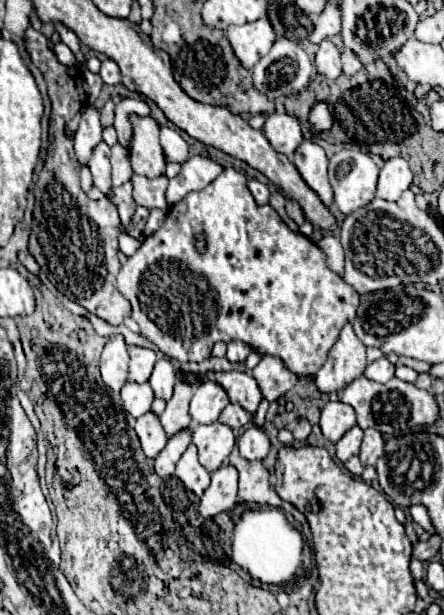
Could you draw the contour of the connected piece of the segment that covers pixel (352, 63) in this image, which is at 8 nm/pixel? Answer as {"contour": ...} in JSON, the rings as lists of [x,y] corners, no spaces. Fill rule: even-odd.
{"contour":[[[344,52],[341,54],[342,71],[346,75],[356,74],[363,65],[352,52]]]}

